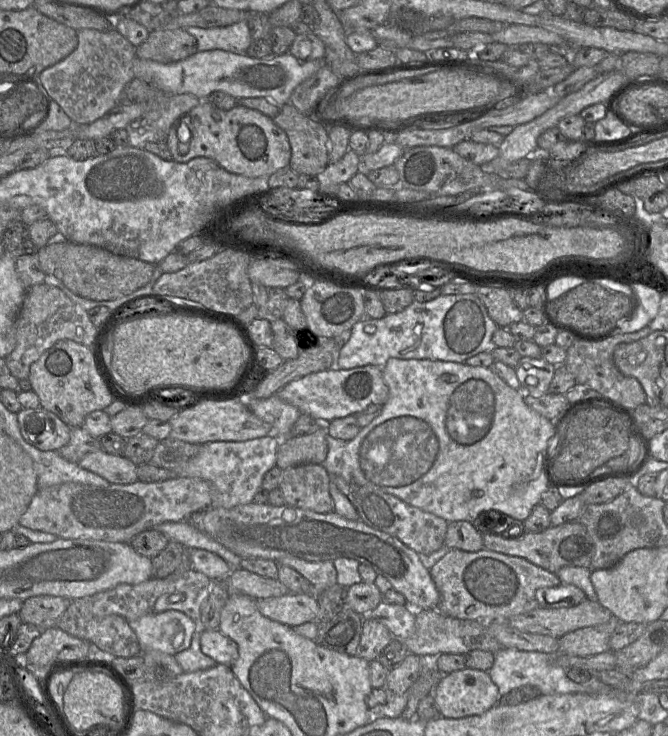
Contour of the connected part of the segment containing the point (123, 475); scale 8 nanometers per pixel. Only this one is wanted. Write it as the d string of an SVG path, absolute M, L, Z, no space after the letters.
M102 448L84 455L78 465L111 484L128 485L138 481L137 465L124 456L109 454Z

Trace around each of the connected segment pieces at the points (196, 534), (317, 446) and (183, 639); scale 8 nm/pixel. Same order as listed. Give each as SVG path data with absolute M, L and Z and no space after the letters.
M188 521L165 522L153 528L164 535L169 541L181 544L187 549L201 549L223 558L233 571L240 569L242 558L223 545L195 529Z
M327 429L298 437L281 439L276 466L281 470L302 465L322 464L328 454Z
M174 610L161 613L151 612L128 623L137 636L142 653L159 651L172 656L189 648L196 629L196 624L191 618Z

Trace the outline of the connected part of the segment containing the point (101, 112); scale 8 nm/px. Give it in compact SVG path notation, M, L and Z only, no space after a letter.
M113 28L105 31L78 30L77 38L76 49L58 63L44 69L38 76L37 86L61 107L73 124L85 125L101 118L121 102L124 87L134 78L133 59L136 47Z

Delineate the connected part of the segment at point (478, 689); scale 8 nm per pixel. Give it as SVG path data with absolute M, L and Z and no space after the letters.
M470 668L443 675L432 695L440 715L450 719L481 715L500 699L488 672Z

